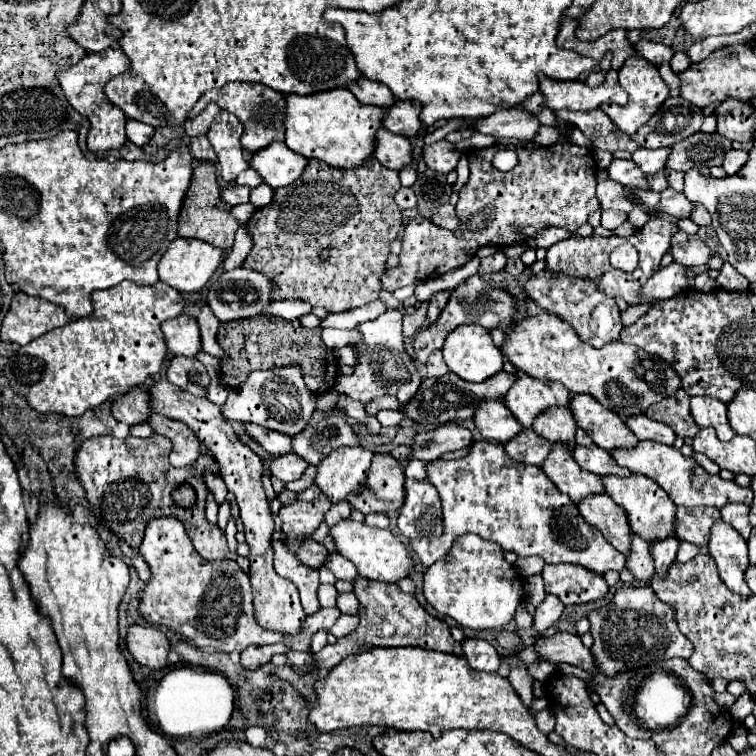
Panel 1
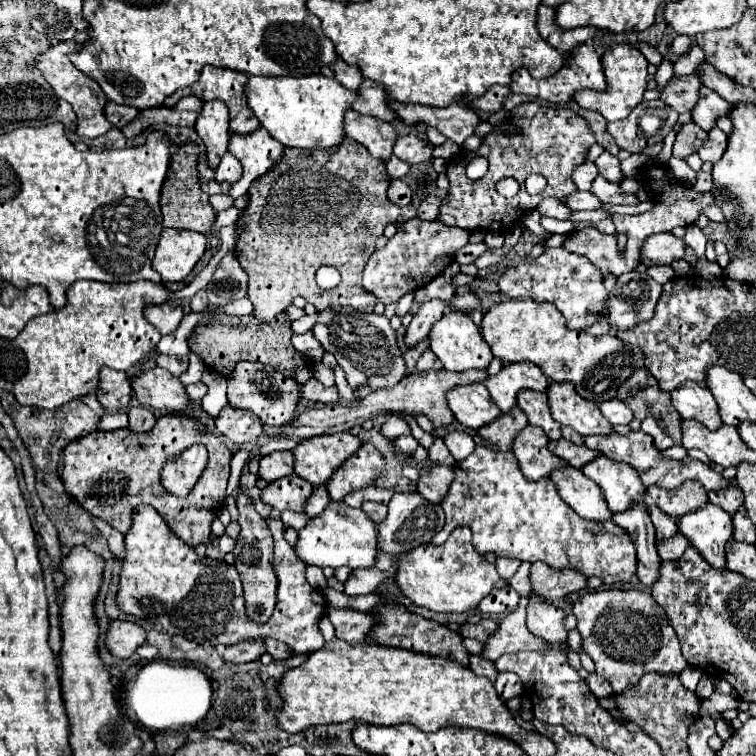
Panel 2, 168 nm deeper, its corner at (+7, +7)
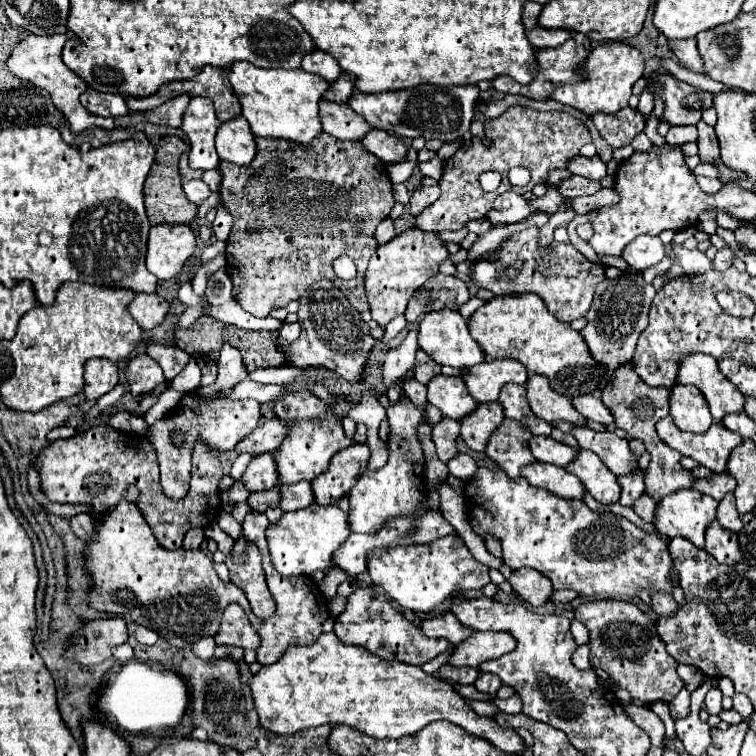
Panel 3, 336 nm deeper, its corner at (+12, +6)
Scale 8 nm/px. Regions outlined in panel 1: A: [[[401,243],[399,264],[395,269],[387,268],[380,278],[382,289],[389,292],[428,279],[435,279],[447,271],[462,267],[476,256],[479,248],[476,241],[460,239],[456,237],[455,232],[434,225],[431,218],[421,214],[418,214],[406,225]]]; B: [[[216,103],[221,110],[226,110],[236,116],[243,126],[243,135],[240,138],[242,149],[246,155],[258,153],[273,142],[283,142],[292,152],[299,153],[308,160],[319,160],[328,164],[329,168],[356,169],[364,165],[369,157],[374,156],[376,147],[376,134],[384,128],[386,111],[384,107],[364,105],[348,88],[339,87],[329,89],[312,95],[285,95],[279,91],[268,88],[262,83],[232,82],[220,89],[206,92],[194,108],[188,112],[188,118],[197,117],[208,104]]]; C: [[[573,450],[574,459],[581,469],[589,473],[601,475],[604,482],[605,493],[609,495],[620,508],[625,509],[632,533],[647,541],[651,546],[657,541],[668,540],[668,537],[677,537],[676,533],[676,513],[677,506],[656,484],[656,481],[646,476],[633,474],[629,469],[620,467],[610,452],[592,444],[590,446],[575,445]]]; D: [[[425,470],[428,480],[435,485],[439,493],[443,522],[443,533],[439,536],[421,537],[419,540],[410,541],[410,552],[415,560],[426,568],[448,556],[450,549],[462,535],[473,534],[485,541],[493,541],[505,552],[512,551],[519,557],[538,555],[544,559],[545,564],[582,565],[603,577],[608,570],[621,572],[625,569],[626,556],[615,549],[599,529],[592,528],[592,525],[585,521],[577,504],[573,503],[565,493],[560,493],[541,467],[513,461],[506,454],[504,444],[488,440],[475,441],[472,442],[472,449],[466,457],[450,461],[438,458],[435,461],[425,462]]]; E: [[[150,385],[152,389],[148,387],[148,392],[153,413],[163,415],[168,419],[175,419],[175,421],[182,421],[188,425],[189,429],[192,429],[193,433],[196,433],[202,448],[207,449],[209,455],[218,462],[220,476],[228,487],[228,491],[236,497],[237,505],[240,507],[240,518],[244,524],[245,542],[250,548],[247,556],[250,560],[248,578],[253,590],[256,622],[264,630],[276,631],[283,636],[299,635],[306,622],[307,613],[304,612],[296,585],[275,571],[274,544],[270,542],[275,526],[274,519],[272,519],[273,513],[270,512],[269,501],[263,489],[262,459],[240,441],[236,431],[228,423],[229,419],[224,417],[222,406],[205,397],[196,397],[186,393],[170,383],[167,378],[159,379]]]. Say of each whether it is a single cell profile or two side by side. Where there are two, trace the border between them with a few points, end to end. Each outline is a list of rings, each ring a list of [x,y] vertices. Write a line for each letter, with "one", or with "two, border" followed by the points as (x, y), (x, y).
A: one
B: two, border (285, 95), (284, 118), (284, 141)
C: two, border (633, 474), (624, 477), (608, 474), (602, 477)
D: one
E: one

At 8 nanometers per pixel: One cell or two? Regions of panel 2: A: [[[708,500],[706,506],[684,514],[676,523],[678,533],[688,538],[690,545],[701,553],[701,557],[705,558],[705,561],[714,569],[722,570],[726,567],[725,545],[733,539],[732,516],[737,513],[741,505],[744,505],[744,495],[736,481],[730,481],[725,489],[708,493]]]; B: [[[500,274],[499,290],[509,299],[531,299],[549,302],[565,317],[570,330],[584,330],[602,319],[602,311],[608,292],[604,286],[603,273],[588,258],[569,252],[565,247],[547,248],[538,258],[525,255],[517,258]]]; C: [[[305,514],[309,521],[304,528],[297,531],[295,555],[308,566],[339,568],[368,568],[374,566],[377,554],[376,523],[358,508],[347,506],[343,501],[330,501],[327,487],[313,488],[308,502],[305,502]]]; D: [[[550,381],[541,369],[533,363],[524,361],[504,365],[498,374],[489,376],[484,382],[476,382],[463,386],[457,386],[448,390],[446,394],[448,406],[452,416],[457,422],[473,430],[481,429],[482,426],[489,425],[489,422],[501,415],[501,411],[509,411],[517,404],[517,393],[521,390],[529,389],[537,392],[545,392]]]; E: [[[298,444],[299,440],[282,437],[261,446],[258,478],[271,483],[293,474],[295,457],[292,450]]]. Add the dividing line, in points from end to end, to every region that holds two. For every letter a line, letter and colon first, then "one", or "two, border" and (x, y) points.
A: two, border (708, 502), (719, 505), (731, 517)
B: one
C: two, border (329, 500), (328, 504), (319, 514), (309, 519)
D: two, border (483, 383), (488, 395), (501, 410)
E: two, border (291, 451), (289, 449), (282, 449), (266, 453), (261, 457)

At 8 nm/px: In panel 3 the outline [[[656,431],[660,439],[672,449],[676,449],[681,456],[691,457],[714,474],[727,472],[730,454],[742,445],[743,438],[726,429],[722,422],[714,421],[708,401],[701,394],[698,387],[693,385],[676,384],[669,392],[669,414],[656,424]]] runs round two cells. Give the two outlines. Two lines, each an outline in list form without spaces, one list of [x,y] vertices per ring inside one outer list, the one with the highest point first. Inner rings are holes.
[[[676,384],[669,392],[669,414],[682,431],[699,434],[708,431],[712,417],[708,401],[698,387]]]
[[[670,414],[656,424],[660,439],[681,456],[691,457],[714,474],[727,472],[730,454],[742,445],[743,438],[726,429],[722,422],[712,423],[708,431],[692,434],[679,429]]]

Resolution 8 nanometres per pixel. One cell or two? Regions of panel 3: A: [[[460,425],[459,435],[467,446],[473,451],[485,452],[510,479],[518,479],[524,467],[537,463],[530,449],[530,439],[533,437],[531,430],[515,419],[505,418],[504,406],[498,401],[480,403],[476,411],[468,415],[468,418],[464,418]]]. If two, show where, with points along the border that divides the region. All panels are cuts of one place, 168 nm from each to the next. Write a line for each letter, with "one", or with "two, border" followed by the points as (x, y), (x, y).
A: two, border (505, 418), (491, 434), (484, 449), (485, 451)

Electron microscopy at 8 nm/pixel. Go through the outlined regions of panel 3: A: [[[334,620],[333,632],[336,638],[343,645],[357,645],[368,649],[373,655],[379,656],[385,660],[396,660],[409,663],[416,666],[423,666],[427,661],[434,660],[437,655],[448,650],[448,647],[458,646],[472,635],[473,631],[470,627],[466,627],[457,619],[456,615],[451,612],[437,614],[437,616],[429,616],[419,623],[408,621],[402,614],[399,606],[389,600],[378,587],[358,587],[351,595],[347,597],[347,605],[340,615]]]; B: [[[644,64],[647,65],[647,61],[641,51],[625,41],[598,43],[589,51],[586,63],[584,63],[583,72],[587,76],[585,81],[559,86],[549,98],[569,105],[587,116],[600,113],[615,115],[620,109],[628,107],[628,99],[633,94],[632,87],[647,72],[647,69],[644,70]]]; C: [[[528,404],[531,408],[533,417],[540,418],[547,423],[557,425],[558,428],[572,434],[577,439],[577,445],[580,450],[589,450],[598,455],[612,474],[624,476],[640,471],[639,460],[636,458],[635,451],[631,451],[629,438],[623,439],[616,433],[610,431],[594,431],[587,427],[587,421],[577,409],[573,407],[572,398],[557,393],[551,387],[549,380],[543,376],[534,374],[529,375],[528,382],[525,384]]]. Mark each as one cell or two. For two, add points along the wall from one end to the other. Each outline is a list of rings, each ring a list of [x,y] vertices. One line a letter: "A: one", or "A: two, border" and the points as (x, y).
A: two, border (419, 622), (418, 627), (425, 634), (434, 638), (442, 637), (450, 644)
B: one
C: two, border (555, 424), (558, 421), (564, 421), (573, 425), (586, 426)

